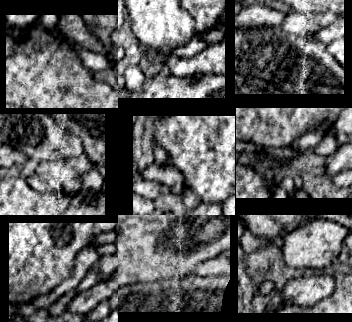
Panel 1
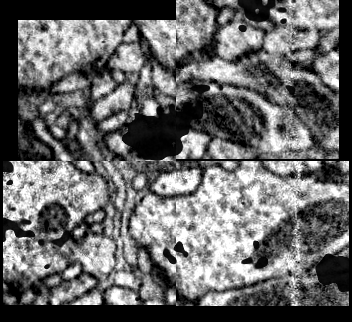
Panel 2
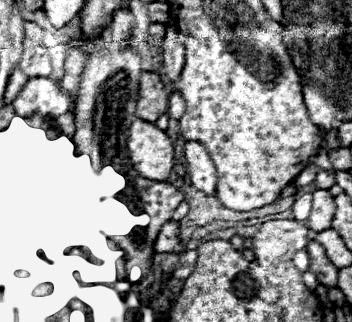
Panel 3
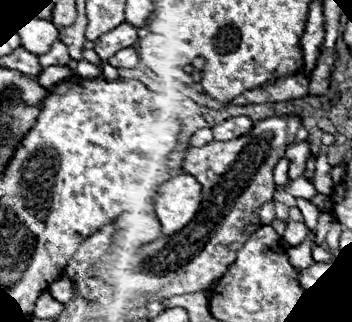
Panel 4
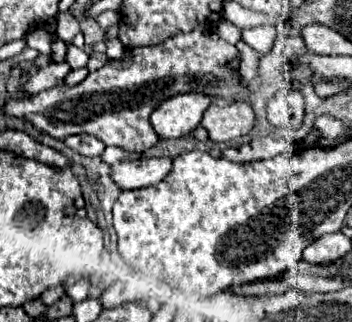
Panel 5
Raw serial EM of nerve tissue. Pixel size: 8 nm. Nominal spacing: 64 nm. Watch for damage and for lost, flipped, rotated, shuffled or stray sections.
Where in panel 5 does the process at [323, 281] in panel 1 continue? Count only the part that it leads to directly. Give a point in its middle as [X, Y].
[128, 174]

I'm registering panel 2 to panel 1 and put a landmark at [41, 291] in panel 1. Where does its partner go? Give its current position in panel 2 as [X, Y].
[33, 278]

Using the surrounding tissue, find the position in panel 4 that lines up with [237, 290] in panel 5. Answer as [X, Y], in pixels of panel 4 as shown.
[21, 121]

